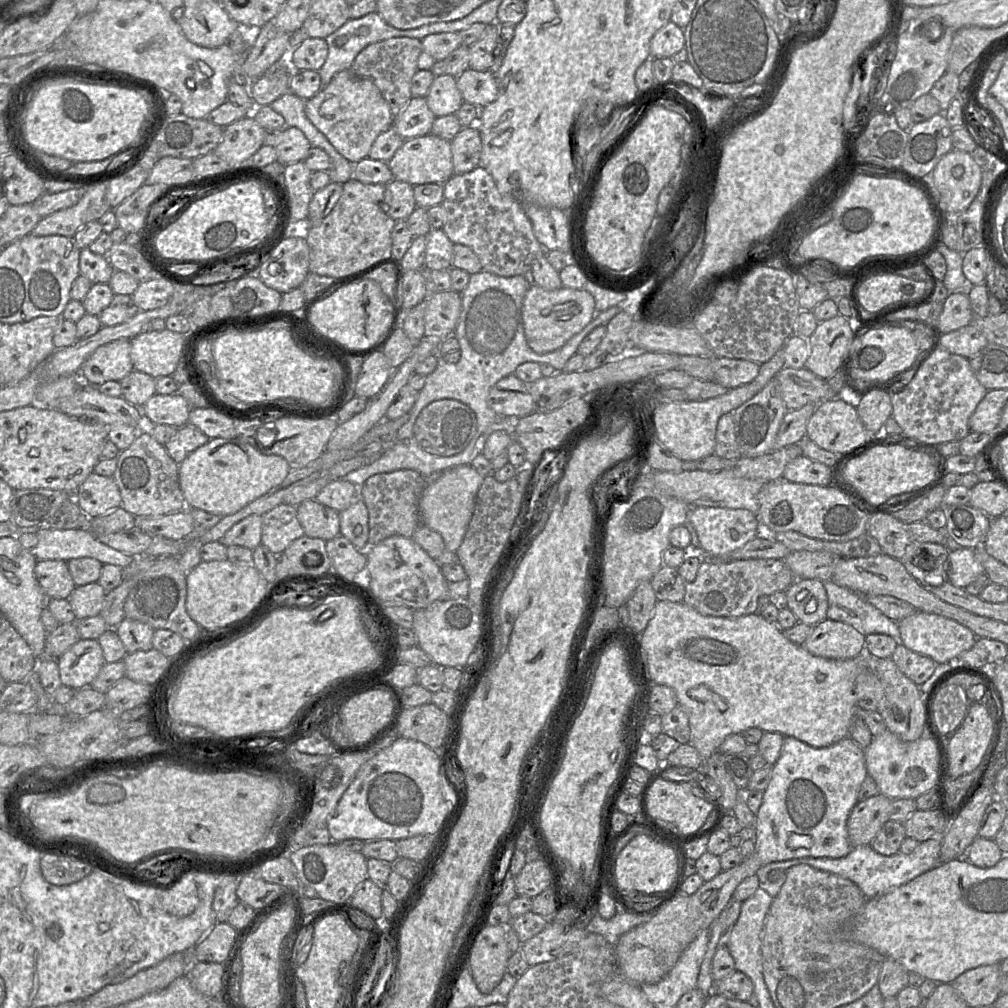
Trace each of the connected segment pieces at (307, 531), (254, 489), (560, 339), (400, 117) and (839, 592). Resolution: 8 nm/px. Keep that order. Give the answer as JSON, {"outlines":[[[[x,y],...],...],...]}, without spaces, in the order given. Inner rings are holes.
{"outlines":[[[[315,499],[304,500],[298,504],[296,516],[304,535],[310,538],[328,541],[340,532],[339,512]]],[[[211,438],[190,452],[179,463],[179,486],[186,508],[196,508],[226,516],[279,485],[290,471],[288,462],[279,455],[265,455],[244,440]]],[[[531,285],[522,305],[524,334],[529,347],[537,354],[546,354],[564,346],[594,318],[597,311],[593,296],[584,289],[562,286],[555,290],[546,290]]],[[[412,97],[400,113],[394,115],[393,128],[404,139],[431,133],[436,116],[425,97]]],[[[833,580],[823,582],[828,597],[827,619],[847,623],[864,636],[889,635],[901,644],[898,622],[884,615],[861,594],[841,587]]]]}

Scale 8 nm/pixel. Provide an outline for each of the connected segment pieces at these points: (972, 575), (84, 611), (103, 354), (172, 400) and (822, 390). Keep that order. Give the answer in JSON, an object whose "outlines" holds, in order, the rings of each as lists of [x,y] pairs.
{"outlines":[[[[954,547],[948,555],[946,572],[953,586],[964,589],[984,573],[984,568],[976,558],[974,549]]],[[[98,582],[76,586],[68,598],[76,620],[99,615],[105,596],[106,592]]],[[[120,338],[99,346],[82,364],[79,379],[99,386],[107,381],[120,381],[133,370],[130,339]]],[[[155,393],[140,409],[146,427],[166,424],[178,428],[188,423],[191,407],[188,401],[178,393]]],[[[783,367],[774,377],[780,384],[781,397],[787,410],[806,404],[820,404],[837,395],[827,380],[817,376],[806,367]]]]}

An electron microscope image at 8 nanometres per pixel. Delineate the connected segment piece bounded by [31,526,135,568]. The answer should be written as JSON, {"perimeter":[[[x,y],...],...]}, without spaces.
{"perimeter":[[[43,526],[36,535],[38,542],[31,552],[37,560],[69,561],[89,557],[102,564],[126,568],[135,558],[101,543],[88,527],[59,530]]]}

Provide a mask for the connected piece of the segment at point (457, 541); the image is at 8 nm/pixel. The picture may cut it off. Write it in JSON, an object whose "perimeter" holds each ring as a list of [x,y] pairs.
{"perimeter":[[[468,464],[449,468],[434,481],[427,481],[419,499],[420,522],[442,536],[445,549],[456,552],[460,546],[471,520],[476,494],[483,479],[484,477]]]}

